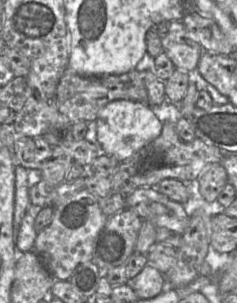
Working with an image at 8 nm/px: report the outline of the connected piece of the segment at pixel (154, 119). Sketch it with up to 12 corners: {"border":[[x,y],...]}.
{"border":[[131,100],[97,116],[100,152],[123,162],[156,139],[163,111]]}

